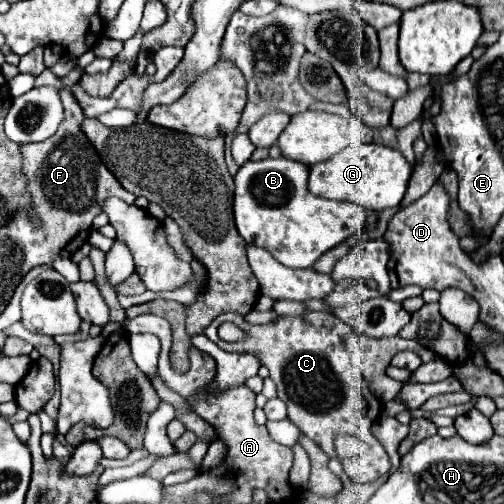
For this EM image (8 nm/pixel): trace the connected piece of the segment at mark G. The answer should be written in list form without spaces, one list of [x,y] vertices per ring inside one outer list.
[[[362,144],[362,146],[348,146],[330,160],[310,166],[308,190],[320,198],[354,202],[364,210],[380,212],[400,204],[408,188],[410,176],[412,176],[412,166],[398,150],[380,144]]]

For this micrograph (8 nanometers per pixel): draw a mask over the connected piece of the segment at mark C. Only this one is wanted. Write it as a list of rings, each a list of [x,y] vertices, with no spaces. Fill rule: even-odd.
[[[228,312],[216,318],[204,330],[204,334],[226,352],[254,352],[256,356],[260,356],[262,364],[270,370],[270,378],[276,384],[278,398],[284,400],[284,404],[288,406],[288,418],[308,438],[312,438],[320,448],[324,448],[330,458],[336,456],[334,438],[338,434],[354,434],[368,442],[370,458],[358,456],[354,460],[342,460],[350,462],[350,466],[344,466],[344,470],[354,482],[372,482],[390,470],[388,454],[384,466],[384,450],[374,440],[374,436],[370,436],[370,426],[380,416],[382,402],[370,392],[364,376],[360,376],[360,370],[352,366],[350,354],[344,346],[344,336],[352,334],[352,330],[340,318],[328,312],[308,312],[304,318],[282,316],[278,322],[266,326],[252,326],[240,314]],[[222,322],[236,324],[240,330],[244,330],[246,338],[240,342],[220,340],[218,326]]]

